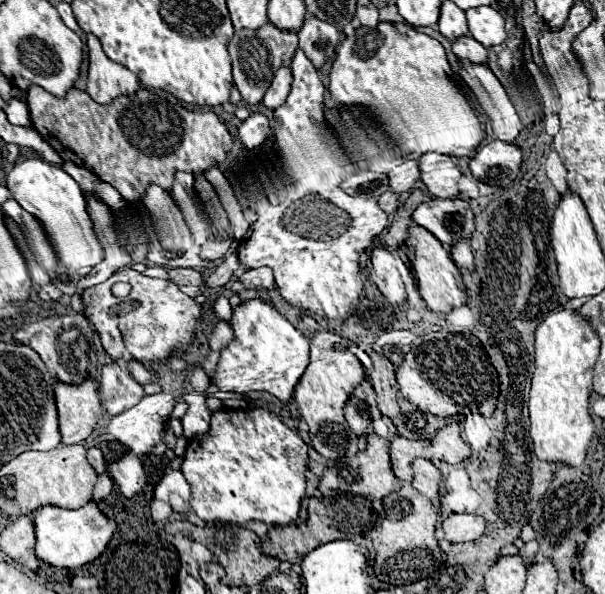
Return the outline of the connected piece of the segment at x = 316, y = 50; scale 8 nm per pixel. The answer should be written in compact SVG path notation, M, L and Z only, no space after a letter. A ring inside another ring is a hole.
M307 16L299 34L299 48L311 60L315 68L331 62L335 58L335 48L341 42L341 32L315 16Z

